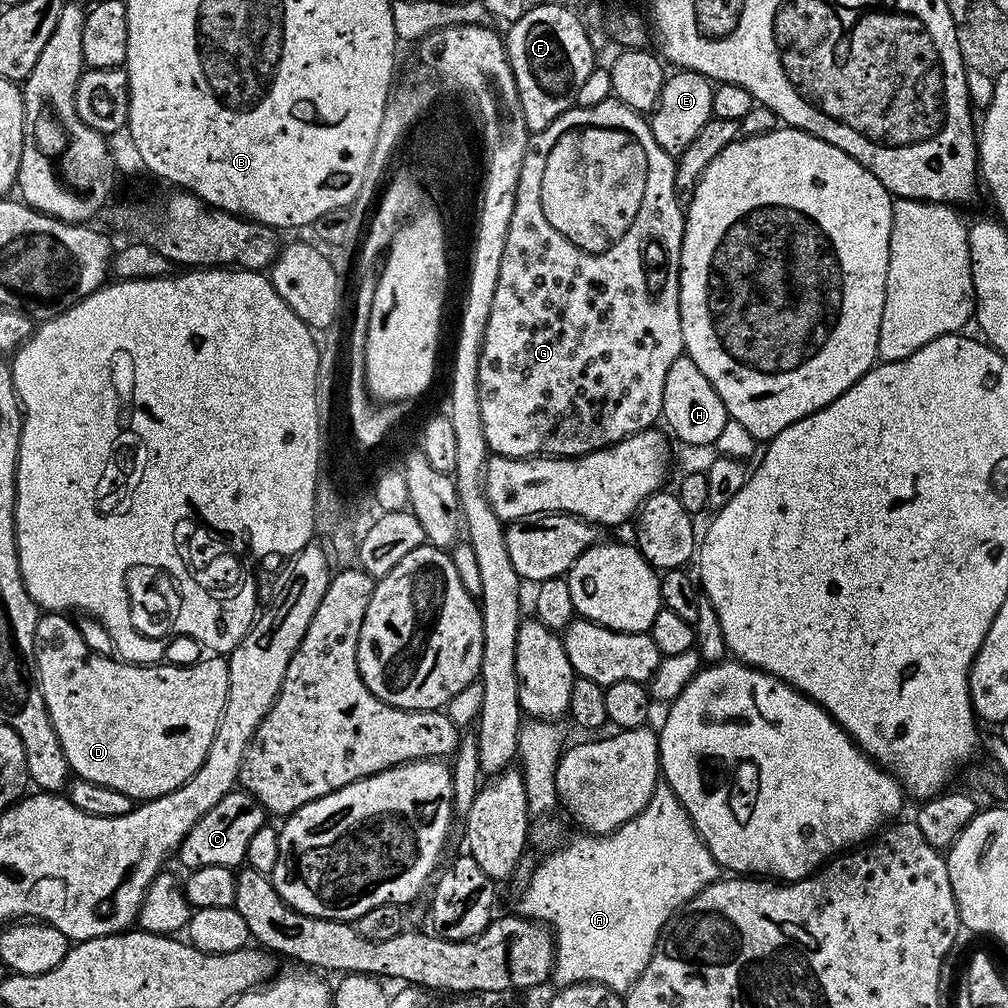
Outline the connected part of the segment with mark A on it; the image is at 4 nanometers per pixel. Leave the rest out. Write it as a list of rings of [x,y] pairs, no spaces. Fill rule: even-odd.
[[[657,786],[652,791],[652,796],[649,797],[642,811],[634,818],[630,818],[630,822],[626,822],[621,828],[615,828],[606,836],[579,835],[574,837],[569,844],[567,842],[561,843],[558,848],[549,851],[545,855],[549,856],[541,864],[537,863],[533,867],[532,876],[526,882],[525,888],[528,889],[520,896],[518,912],[519,915],[527,916],[530,920],[539,920],[550,925],[556,942],[554,980],[557,980],[557,985],[567,986],[591,982],[593,984],[604,984],[607,988],[612,988],[615,992],[624,994],[631,988],[635,980],[640,977],[642,970],[646,970],[646,966],[656,949],[662,926],[671,918],[676,909],[681,908],[690,898],[694,898],[706,885],[716,883],[718,879],[718,865],[710,854],[710,850],[705,846],[704,839],[696,833],[696,827],[693,826],[691,818],[686,814],[682,802],[673,794],[671,788],[667,786]]]

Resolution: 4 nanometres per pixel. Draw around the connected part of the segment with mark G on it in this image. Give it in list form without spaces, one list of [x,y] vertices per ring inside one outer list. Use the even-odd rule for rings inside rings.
[[[609,98],[606,102],[598,102],[598,106],[590,106],[589,108],[572,107],[569,112],[563,112],[554,122],[550,122],[550,126],[546,126],[546,130],[535,133],[528,140],[528,148],[524,152],[524,156],[534,156],[534,158],[522,158],[520,166],[526,166],[528,159],[528,170],[520,170],[520,177],[516,183],[516,201],[512,203],[512,217],[510,218],[510,230],[506,234],[506,250],[502,250],[502,266],[498,270],[498,286],[494,290],[494,302],[490,306],[490,318],[486,322],[486,330],[484,331],[484,341],[480,347],[480,361],[478,362],[478,382],[480,383],[480,413],[482,414],[482,430],[486,434],[486,442],[488,443],[489,453],[497,456],[509,456],[515,460],[523,460],[525,458],[575,458],[577,456],[585,456],[587,452],[596,452],[599,448],[607,448],[616,444],[620,440],[625,440],[627,436],[633,436],[635,432],[641,432],[647,428],[653,427],[657,421],[661,419],[664,407],[662,406],[662,394],[666,386],[666,370],[670,370],[670,366],[674,366],[674,362],[684,352],[684,339],[682,338],[682,322],[680,321],[680,255],[682,254],[682,238],[684,237],[684,217],[685,209],[680,203],[680,199],[676,196],[676,187],[674,186],[674,178],[676,177],[676,160],[666,150],[662,150],[662,146],[658,146],[658,142],[654,142],[654,134],[652,133],[652,125],[641,113],[630,110],[625,104],[621,104],[615,98]],[[576,124],[596,124],[598,128],[604,126],[626,126],[630,132],[634,132],[636,136],[640,136],[646,152],[648,152],[648,160],[650,160],[650,172],[626,172],[626,174],[616,174],[616,176],[642,176],[642,178],[604,178],[592,174],[592,170],[588,170],[590,166],[578,164],[578,140],[576,140]]]

